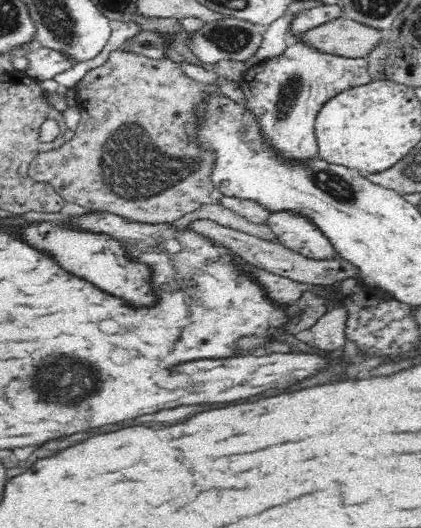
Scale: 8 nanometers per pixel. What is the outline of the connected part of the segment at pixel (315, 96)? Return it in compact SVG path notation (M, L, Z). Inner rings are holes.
M296 40L291 41L278 57L243 71L238 85L245 93L247 107L251 107L261 121L267 143L289 161L300 161L317 157L314 124L323 105L340 93L371 81L365 57L348 59L324 53L307 41Z

